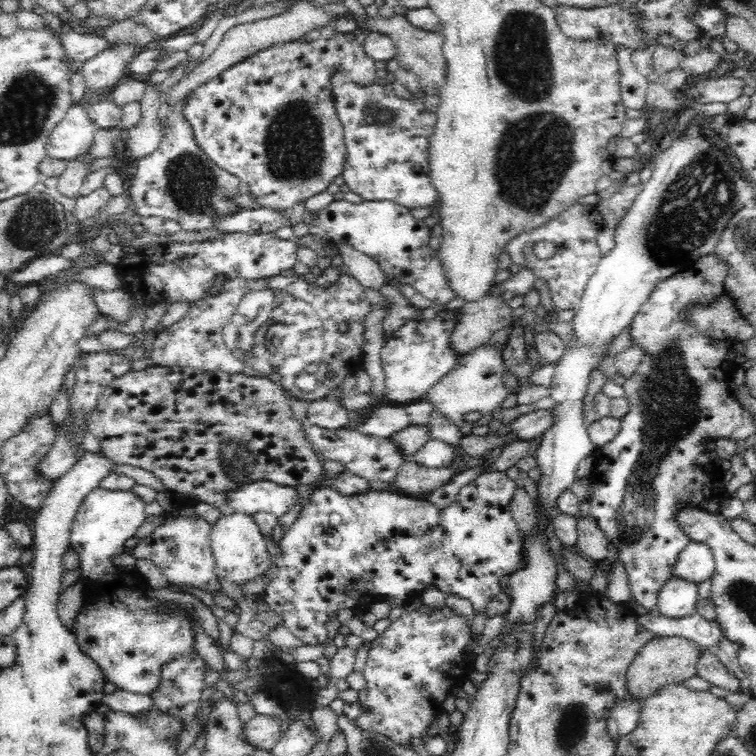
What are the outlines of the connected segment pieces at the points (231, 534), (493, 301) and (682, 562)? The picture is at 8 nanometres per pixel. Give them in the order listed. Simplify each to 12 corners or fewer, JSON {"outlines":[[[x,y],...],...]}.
{"outlines":[[[227,511],[209,537],[219,577],[238,585],[272,564],[252,515]],[[488,292],[461,306],[450,345],[468,354],[510,326],[506,297]],[[689,542],[672,576],[700,584],[715,571],[708,545]]]}

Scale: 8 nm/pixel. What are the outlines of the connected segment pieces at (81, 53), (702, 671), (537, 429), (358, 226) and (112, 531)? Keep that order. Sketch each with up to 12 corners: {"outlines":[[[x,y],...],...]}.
{"outlines":[[[62,25],[67,56],[82,64],[110,45],[103,37]],[[704,650],[697,676],[730,693],[742,692],[740,680],[714,652]],[[534,410],[506,426],[517,440],[540,437],[552,428],[554,411]],[[338,200],[309,232],[371,256],[386,284],[456,298],[431,228],[384,200]],[[98,486],[74,516],[69,548],[96,582],[147,517],[131,490]]]}

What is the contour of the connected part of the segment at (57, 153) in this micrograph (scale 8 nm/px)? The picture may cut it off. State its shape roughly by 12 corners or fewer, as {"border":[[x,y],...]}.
{"border":[[86,103],[73,104],[52,129],[47,156],[84,155],[99,130]]}

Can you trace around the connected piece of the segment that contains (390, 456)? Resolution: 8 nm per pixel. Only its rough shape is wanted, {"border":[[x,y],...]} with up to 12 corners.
{"border":[[304,422],[324,460],[391,485],[404,458],[390,438]]}

